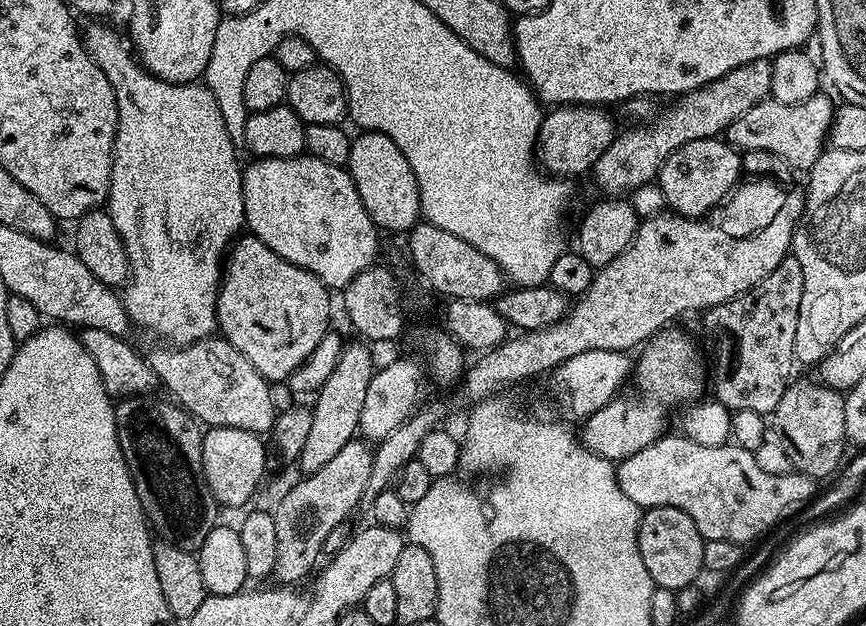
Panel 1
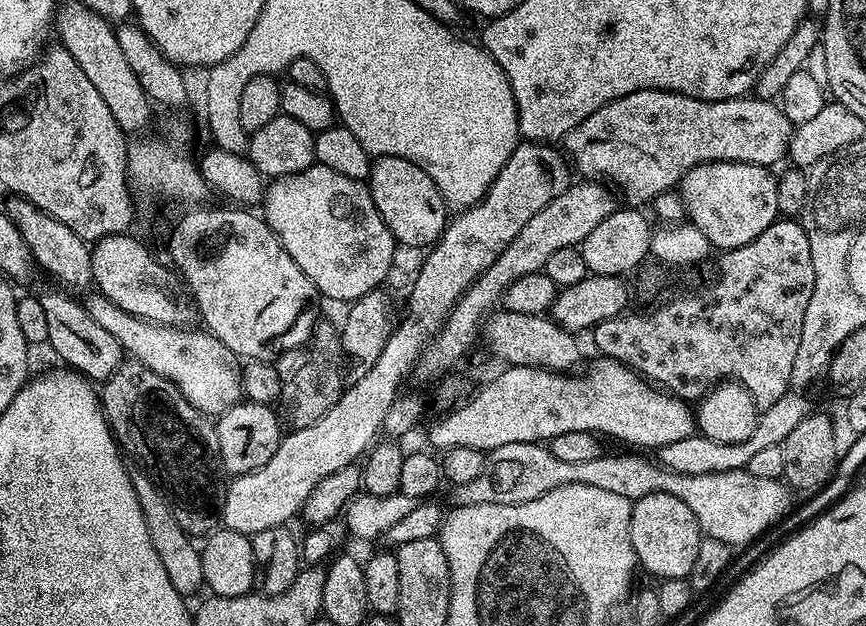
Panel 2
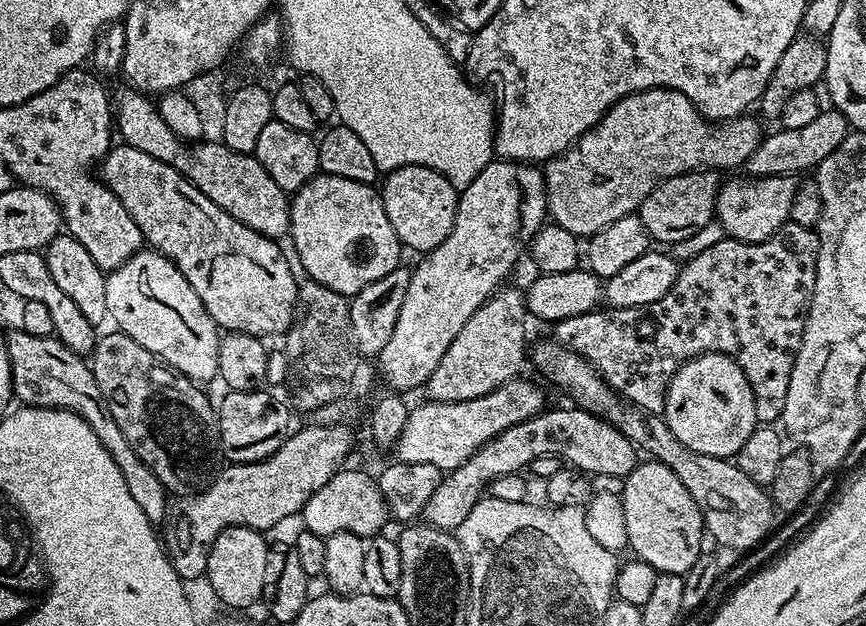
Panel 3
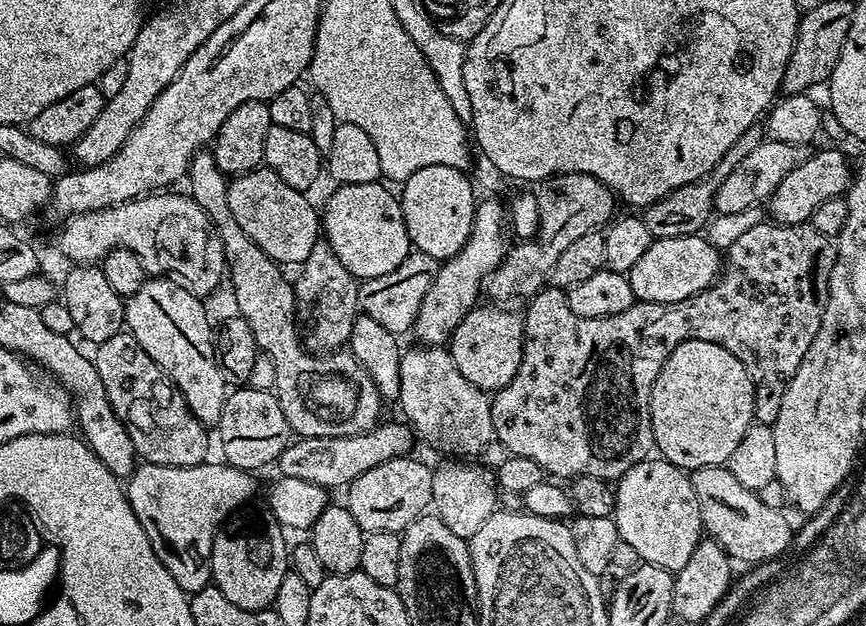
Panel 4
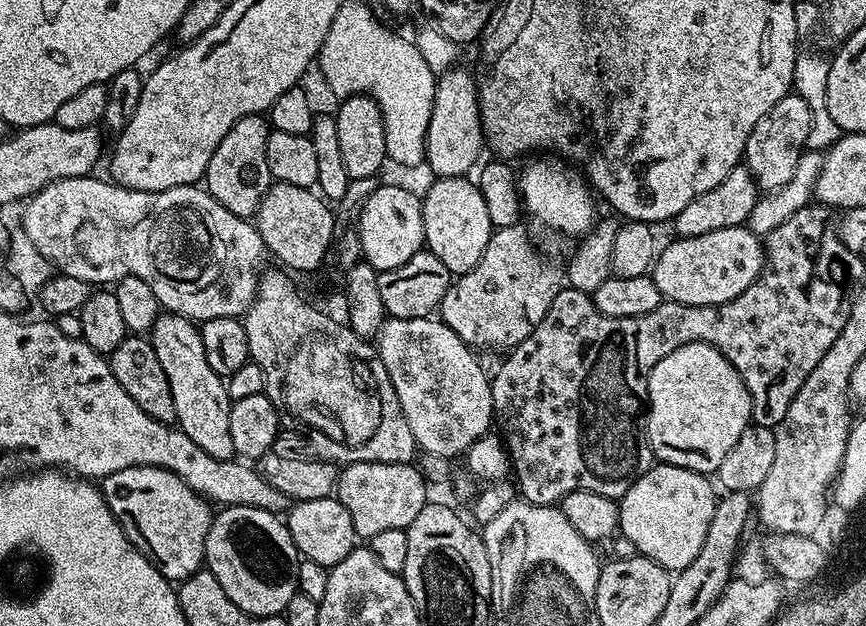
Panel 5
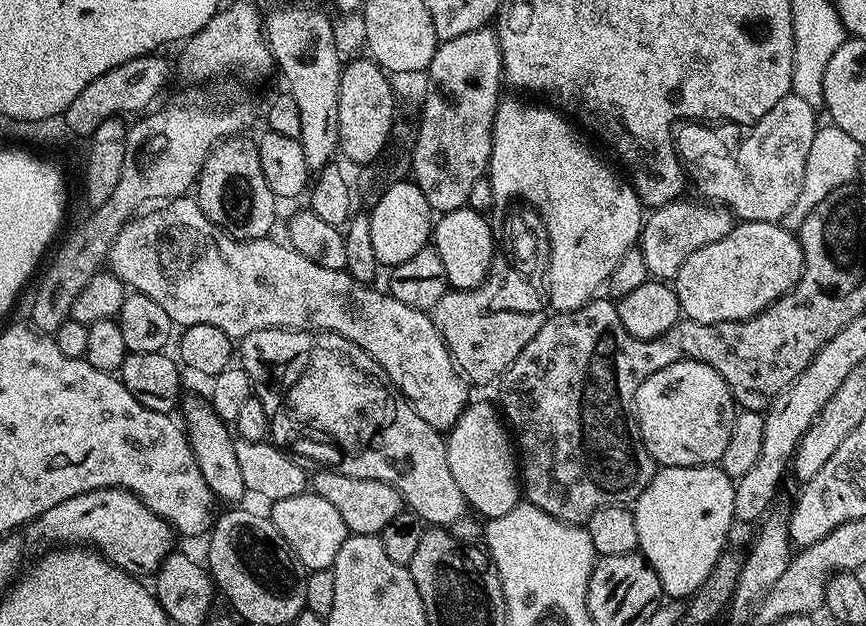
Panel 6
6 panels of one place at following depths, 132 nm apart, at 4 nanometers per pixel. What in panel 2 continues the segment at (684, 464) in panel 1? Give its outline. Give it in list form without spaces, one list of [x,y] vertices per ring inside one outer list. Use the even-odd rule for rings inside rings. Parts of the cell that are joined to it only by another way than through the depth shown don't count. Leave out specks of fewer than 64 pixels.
[[[506,442],[506,446],[498,446],[492,452],[487,453],[484,457],[484,465],[482,466],[482,474],[478,474],[478,478],[472,479],[465,484],[455,485],[451,489],[453,505],[456,508],[465,508],[466,506],[486,506],[487,504],[497,504],[498,506],[514,506],[515,504],[525,504],[534,498],[542,498],[542,494],[546,494],[550,490],[554,490],[558,486],[566,486],[567,484],[585,484],[586,486],[598,486],[598,490],[610,490],[610,494],[622,494],[622,498],[630,501],[641,500],[646,494],[651,492],[665,492],[666,494],[674,494],[674,498],[682,498],[682,502],[686,502],[686,506],[690,506],[694,518],[698,522],[701,533],[710,538],[718,538],[718,542],[726,542],[733,546],[747,546],[755,540],[759,540],[764,533],[768,532],[789,511],[788,494],[790,488],[788,484],[780,480],[771,480],[770,478],[754,478],[754,474],[750,474],[743,468],[738,470],[730,470],[729,472],[715,472],[714,474],[678,474],[677,472],[669,472],[667,468],[660,467],[659,463],[647,460],[647,455],[634,454],[638,456],[608,456],[601,454],[598,458],[590,458],[590,462],[562,462],[559,458],[554,458],[554,454],[543,443],[531,444],[530,442]]]

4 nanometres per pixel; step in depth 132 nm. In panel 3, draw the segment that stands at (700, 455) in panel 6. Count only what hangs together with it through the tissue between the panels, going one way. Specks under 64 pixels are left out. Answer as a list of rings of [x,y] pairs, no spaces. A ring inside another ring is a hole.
[[[707,352],[688,360],[674,374],[664,399],[663,418],[674,430],[674,438],[698,454],[735,457],[742,442],[758,427],[756,399],[746,374],[729,356]]]

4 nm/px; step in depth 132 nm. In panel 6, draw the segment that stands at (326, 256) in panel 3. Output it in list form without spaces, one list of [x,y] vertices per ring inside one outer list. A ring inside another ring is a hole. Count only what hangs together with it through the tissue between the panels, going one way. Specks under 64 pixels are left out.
[[[411,179],[398,181],[382,198],[377,200],[370,208],[370,239],[374,241],[374,254],[381,265],[395,266],[406,262],[423,248],[429,247],[430,237],[434,227],[434,213],[426,202],[426,194]]]

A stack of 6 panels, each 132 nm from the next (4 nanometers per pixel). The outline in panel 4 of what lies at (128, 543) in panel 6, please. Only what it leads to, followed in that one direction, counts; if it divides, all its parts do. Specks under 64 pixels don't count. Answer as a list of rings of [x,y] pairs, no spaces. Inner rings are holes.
[[[205,462],[189,468],[141,463],[127,477],[128,501],[158,554],[158,562],[189,594],[206,587],[206,561],[212,555],[212,543],[221,524],[256,492],[256,480],[247,468],[235,468],[227,462]]]

